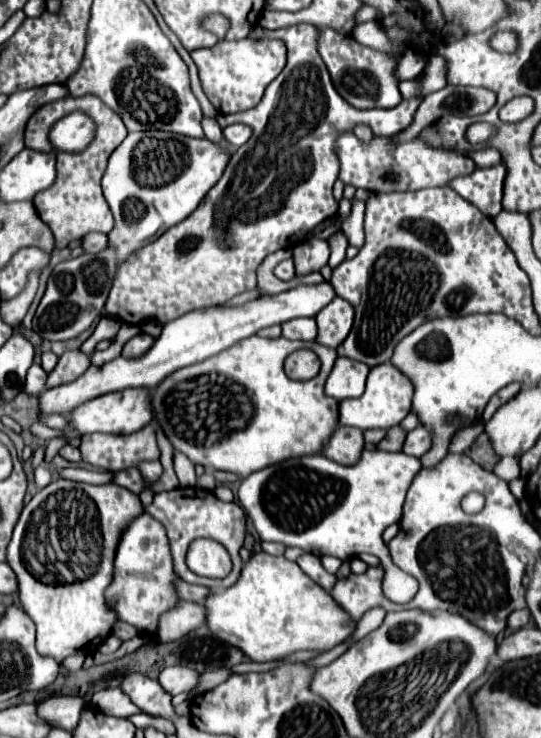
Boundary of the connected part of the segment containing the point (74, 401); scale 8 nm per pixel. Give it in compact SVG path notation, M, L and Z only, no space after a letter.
M329 281L317 283L317 285L299 285L295 289L283 291L279 295L261 297L255 301L249 301L241 307L207 307L207 309L195 309L191 313L185 313L183 317L169 321L163 325L163 331L155 345L141 357L141 359L125 359L117 357L103 367L89 367L79 379L73 383L65 383L61 387L45 389L43 395L39 395L39 415L67 415L85 401L91 401L99 395L123 391L127 387L157 387L169 373L193 365L197 361L203 361L207 357L213 357L227 349L229 345L235 345L237 341L255 335L259 329L269 325L281 325L295 317L315 317L321 307L329 305L337 297L333 285Z

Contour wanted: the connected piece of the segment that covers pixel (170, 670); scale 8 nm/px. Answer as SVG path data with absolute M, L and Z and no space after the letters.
M167 667L161 671L159 675L159 683L161 687L171 693L171 695L179 695L179 693L189 693L197 687L199 683L199 673L195 669L189 667Z

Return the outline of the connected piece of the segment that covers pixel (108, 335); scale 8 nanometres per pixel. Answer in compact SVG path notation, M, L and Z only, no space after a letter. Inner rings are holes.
M103 315L101 321L97 323L93 335L91 335L79 349L81 349L83 353L93 353L93 351L95 351L95 345L97 345L99 341L103 341L103 339L109 339L109 341L111 341L111 339L117 335L119 327L121 327L121 325L117 323L115 317L111 317L111 315Z

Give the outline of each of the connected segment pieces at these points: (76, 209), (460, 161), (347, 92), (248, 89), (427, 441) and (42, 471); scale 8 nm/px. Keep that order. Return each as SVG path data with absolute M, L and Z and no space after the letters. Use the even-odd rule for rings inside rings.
M91 95L65 97L61 101L43 105L43 109L37 109L37 113L33 113L33 117L29 119L29 125L25 129L25 147L37 149L43 153L53 151L53 147L49 145L49 137L47 137L49 129L53 127L55 121L59 121L63 115L67 115L75 109L81 109L93 117L93 121L97 123L97 137L87 147L87 151L83 151L79 155L77 153L57 153L57 181L49 189L37 193L37 197L33 199L33 205L35 205L37 213L41 215L41 221L45 221L45 225L51 229L55 243L63 245L63 247L67 247L69 241L81 239L89 231L109 233L113 229L113 215L101 193L101 177L105 173L109 155L127 135L127 129L125 129L121 117L115 111L111 111L101 99L95 99Z
M343 133L337 139L337 155L341 163L339 179L343 179L345 185L363 187L367 191L417 191L425 187L443 187L449 185L453 177L463 177L477 169L473 159L433 149L419 137L401 145L393 145L387 137L373 137L365 147L353 133Z
M321 29L319 37L319 53L331 73L333 85L337 93L355 109L373 109L373 107L395 107L401 103L399 81L393 77L393 69L397 69L399 55L385 53L357 43L353 37L339 35L333 29Z
M277 39L219 41L211 49L191 51L191 59L199 69L199 79L211 105L219 113L241 113L241 111L253 109L261 101L265 87L283 71L287 61L287 49L285 49L285 43Z
M419 425L407 435L403 453L413 455L413 457L421 457L429 449L431 449L431 433L429 433L429 429L425 429L425 425Z
M41 463L41 465L35 469L35 481L37 481L37 487L39 487L39 489L43 489L45 485L49 485L49 483L53 481L53 479L51 479L51 473L49 473L49 469L47 469L45 463Z

